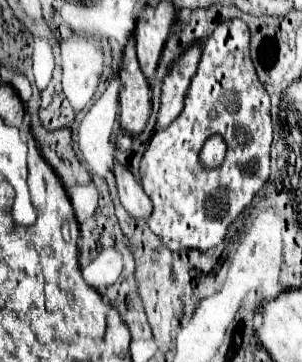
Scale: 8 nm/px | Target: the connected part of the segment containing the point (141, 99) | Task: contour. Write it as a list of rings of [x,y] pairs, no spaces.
[[[135,37],[129,39],[123,51],[123,65],[119,71],[119,109],[121,109],[121,127],[125,133],[139,135],[145,129],[145,123],[151,113],[149,81],[145,79],[141,65],[135,53]]]

